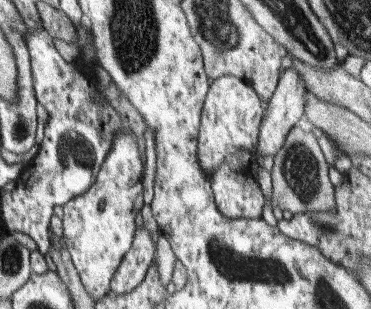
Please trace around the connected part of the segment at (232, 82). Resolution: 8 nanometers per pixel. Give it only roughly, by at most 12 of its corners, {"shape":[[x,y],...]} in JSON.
{"shape":[[236,75],[212,81],[198,161],[211,177],[227,155],[256,151],[264,109]]}

